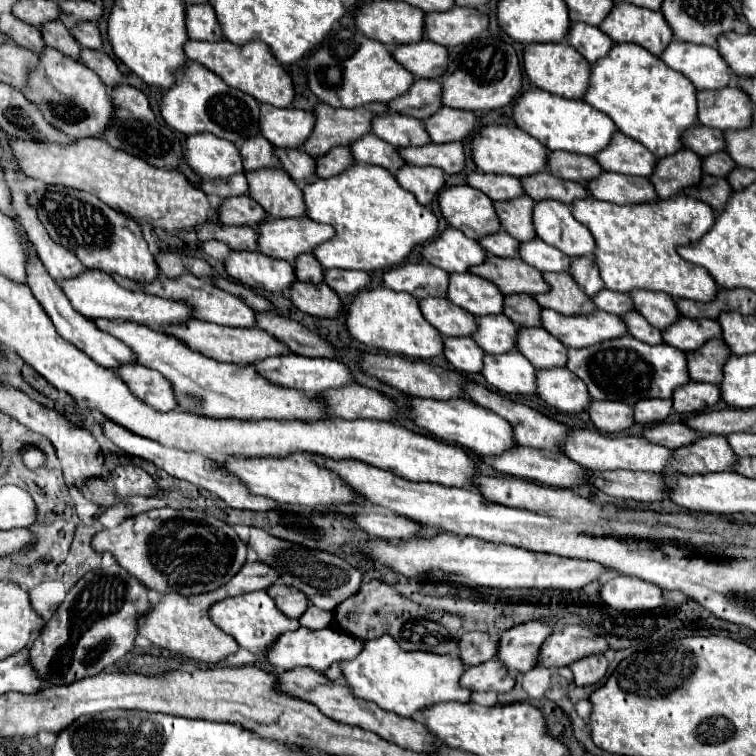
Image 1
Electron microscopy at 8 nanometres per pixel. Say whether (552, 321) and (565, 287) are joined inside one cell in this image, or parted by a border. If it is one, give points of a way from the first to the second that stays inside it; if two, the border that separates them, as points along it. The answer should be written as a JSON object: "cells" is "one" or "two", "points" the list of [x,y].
{"cells":"two","points":[[542,309],[550,308],[565,316],[590,314],[598,309]]}

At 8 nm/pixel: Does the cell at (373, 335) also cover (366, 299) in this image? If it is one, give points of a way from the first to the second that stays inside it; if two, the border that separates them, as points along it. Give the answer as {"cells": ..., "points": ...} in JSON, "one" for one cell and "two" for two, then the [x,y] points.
{"cells":"one","points":[[377,315]]}

